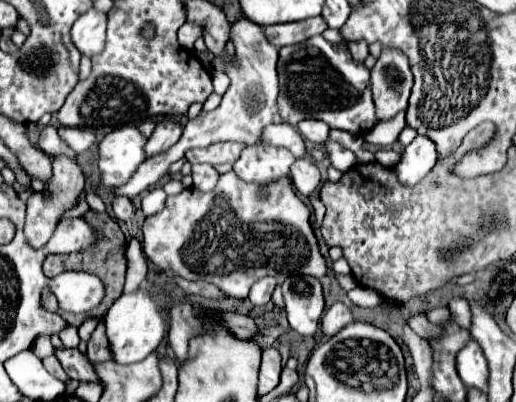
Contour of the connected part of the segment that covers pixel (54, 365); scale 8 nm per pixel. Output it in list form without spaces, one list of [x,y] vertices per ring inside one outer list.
[[[49,356],[49,358],[45,358],[45,360],[43,360],[43,366],[45,366],[45,370],[47,370],[49,374],[53,374],[55,378],[59,378],[61,382],[65,382],[65,380],[69,378],[69,376],[63,372],[63,368],[61,368],[57,356]]]

